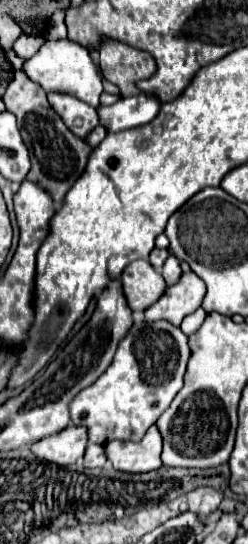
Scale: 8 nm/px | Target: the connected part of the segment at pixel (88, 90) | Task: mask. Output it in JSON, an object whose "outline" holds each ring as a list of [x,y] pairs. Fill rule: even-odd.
{"outline":[[[68,38],[50,40],[48,44],[42,44],[42,48],[24,64],[24,72],[28,74],[30,80],[38,82],[46,92],[52,92],[52,90],[70,92],[94,108],[100,106],[100,96],[104,90],[100,66],[90,58],[86,48],[82,48],[76,42],[70,42]]]}

